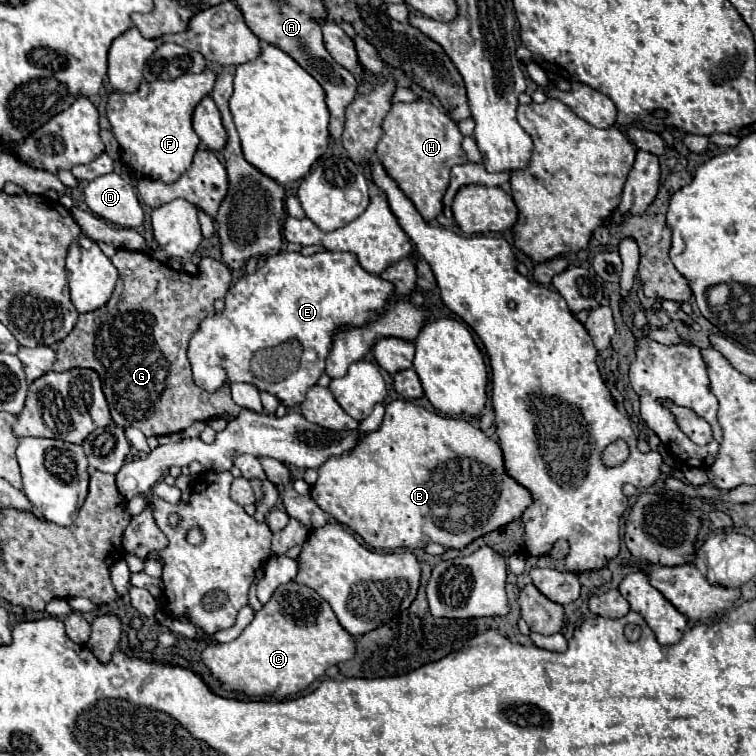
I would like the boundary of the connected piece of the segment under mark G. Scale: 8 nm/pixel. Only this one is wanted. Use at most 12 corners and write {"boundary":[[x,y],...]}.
{"boundary":[[119,248],[111,300],[79,316],[53,372],[101,374],[145,436],[237,418],[199,390],[187,342],[231,268],[191,276]]}

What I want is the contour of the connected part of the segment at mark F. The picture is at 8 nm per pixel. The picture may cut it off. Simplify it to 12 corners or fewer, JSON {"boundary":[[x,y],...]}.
{"boundary":[[217,74],[113,92],[121,162],[179,180],[199,146],[193,110]]}

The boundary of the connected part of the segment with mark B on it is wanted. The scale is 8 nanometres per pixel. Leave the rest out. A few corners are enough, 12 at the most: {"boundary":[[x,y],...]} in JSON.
{"boundary":[[403,398],[311,498],[375,550],[463,550],[531,492]]}

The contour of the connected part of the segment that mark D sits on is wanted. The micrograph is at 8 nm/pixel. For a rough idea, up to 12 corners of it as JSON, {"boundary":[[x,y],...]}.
{"boundary":[[115,172],[89,182],[89,210],[123,228],[143,224],[135,186]]}

